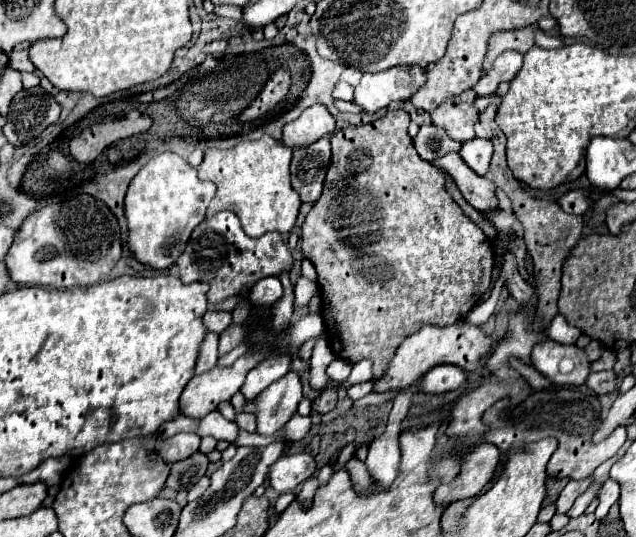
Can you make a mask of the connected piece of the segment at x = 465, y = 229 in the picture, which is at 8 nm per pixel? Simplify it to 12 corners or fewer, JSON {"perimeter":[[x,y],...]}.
{"perimeter":[[409,113],[331,135],[303,223],[337,357],[375,379],[491,287]]}

